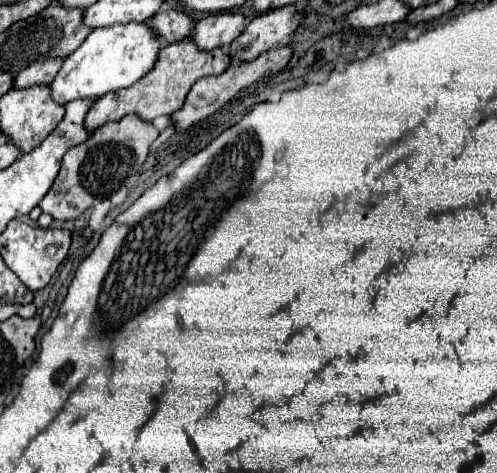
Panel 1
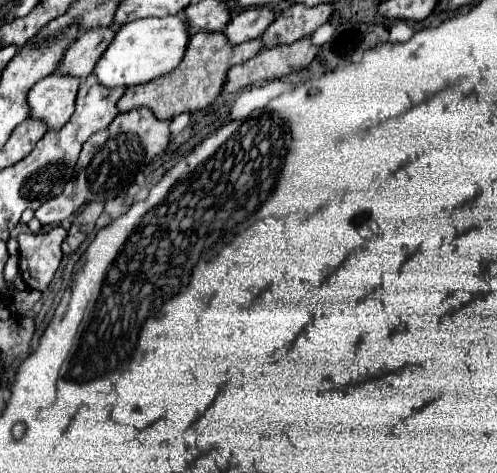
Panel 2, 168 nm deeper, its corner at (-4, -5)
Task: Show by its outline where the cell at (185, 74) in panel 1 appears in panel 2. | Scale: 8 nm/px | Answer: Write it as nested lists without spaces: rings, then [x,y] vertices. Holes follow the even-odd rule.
[[[196,33],[190,39],[186,53],[174,71],[170,71],[166,77],[126,89],[126,93],[118,101],[118,113],[126,113],[136,107],[148,107],[148,109],[152,109],[156,119],[172,119],[180,113],[202,109],[220,95],[226,71],[238,63],[248,61],[250,57],[254,57],[260,47],[262,47],[260,39],[246,41],[242,45],[230,45],[222,37],[222,33]]]

